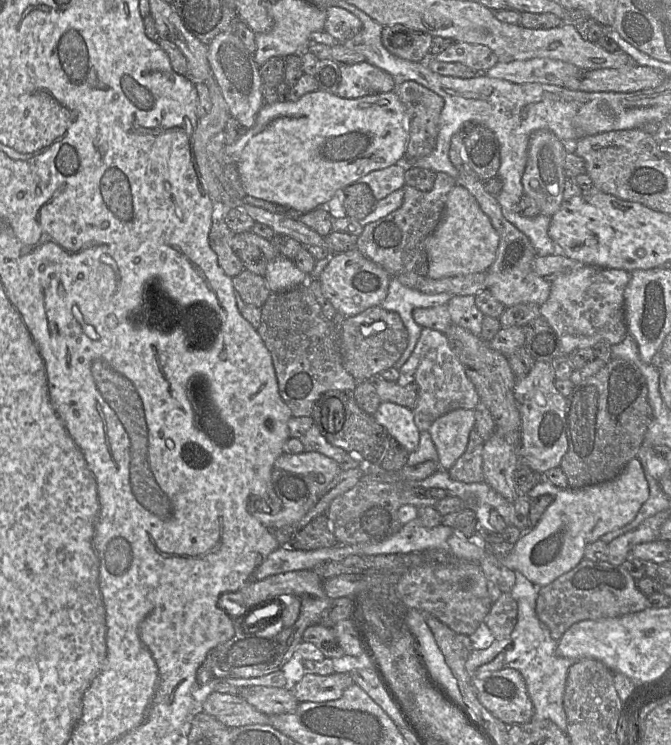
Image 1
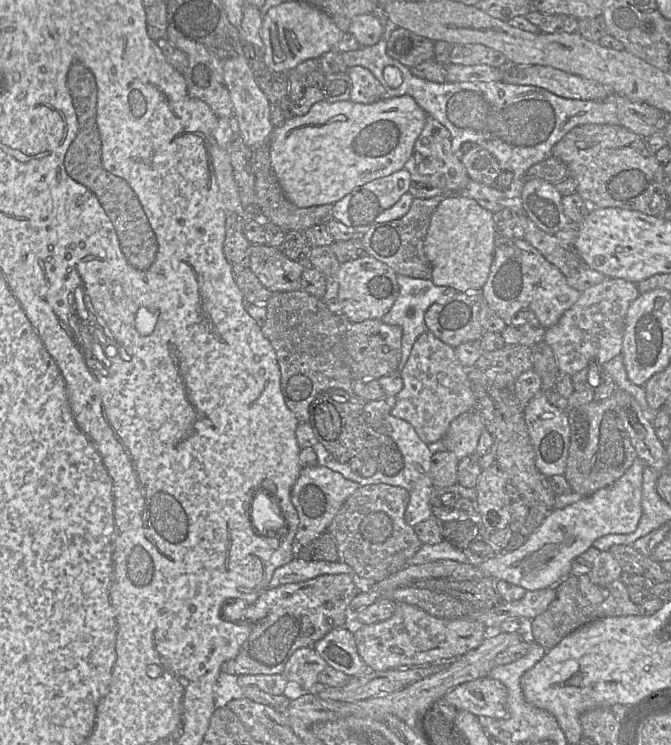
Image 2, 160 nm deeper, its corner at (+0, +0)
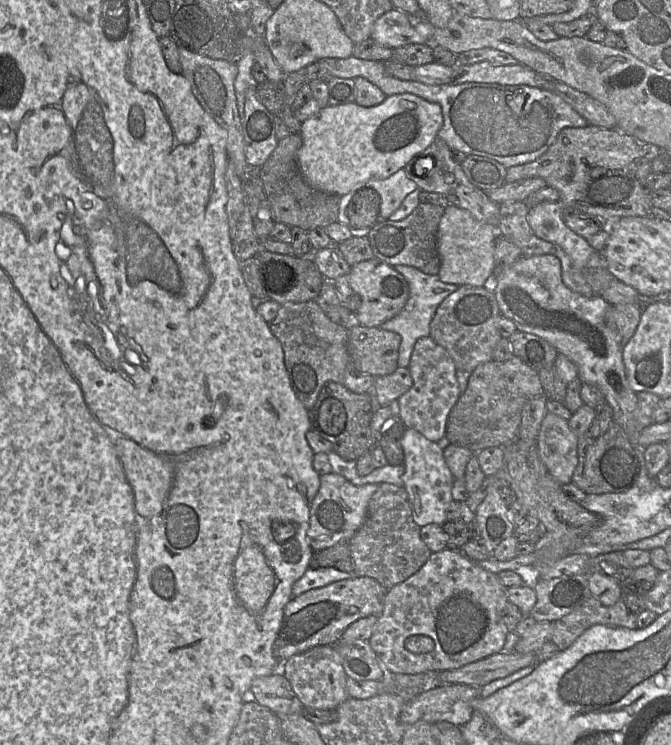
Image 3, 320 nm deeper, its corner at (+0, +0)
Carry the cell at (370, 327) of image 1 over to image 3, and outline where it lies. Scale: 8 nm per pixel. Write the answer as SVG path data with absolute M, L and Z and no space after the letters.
M355 325L348 329L348 353L352 366L362 374L380 377L398 368L401 336L381 327Z

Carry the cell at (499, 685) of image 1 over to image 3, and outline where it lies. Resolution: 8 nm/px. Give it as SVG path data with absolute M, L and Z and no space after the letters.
M465 684L433 688L407 702L400 713L400 721L405 724L449 722L461 727L472 718L471 702L480 697L480 689Z

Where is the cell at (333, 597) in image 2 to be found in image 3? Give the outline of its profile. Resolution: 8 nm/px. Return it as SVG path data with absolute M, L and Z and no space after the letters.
M358 576L339 580L320 588L314 588L293 597L284 607L282 623L273 645L276 658L282 662L295 654L300 654L316 646L339 643L344 631L356 620L367 617L379 617L383 611L384 599L387 589L377 580Z

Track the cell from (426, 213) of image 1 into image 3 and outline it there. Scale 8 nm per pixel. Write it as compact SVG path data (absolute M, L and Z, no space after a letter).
M419 203L414 211L401 221L377 222L367 235L374 258L390 266L407 265L425 274L438 275L441 259L438 253L437 234L445 208L440 205Z

